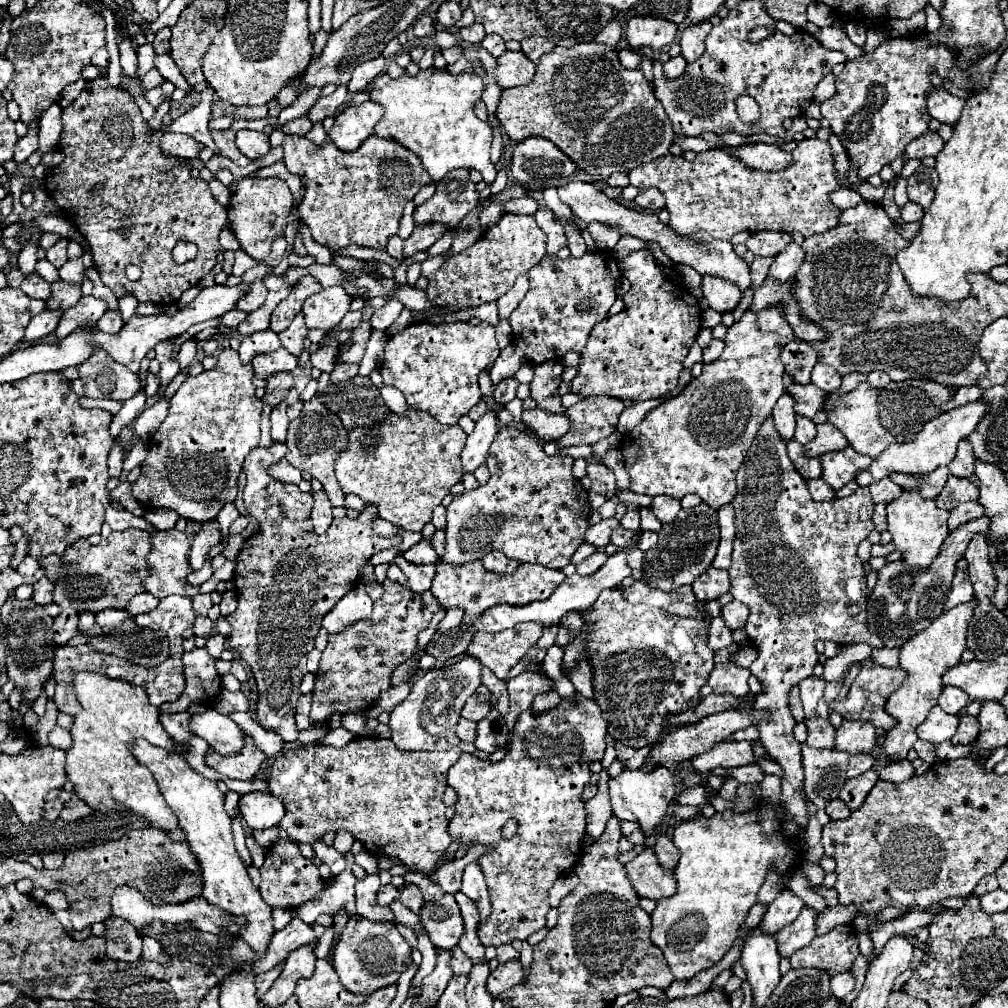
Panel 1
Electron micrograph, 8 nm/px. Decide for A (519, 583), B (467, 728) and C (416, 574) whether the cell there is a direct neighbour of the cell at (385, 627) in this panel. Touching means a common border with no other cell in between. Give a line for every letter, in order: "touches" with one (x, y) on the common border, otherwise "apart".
A: touches (436, 598)
B: apart
C: touches (415, 593)

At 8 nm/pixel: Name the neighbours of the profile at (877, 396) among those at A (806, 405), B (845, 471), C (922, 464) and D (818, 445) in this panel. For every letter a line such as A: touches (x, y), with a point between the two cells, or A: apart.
A: touches (823, 401)
B: touches (859, 452)
C: touches (906, 439)
D: touches (839, 430)

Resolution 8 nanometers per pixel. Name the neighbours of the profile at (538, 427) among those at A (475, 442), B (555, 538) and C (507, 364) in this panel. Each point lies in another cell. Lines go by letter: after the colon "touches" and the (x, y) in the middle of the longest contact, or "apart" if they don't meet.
A: apart
B: touches (532, 432)
C: apart

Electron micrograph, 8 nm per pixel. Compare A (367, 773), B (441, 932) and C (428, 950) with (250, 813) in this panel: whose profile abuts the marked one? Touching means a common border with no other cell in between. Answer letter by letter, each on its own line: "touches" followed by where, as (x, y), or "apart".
A: touches (282, 803)
B: apart
C: apart

